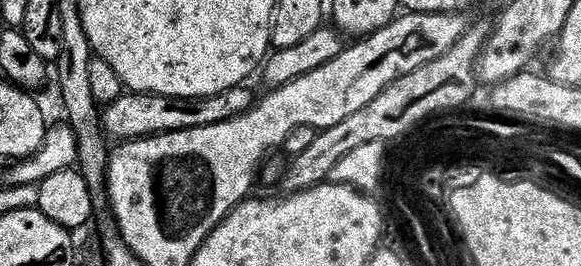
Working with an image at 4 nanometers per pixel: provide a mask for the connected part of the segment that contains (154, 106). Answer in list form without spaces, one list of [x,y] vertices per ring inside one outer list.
[[[246,86],[234,87],[207,98],[169,98],[159,94],[123,93],[121,98],[101,111],[101,127],[112,139],[137,140],[152,138],[156,134],[184,132],[192,128],[208,128],[212,124],[224,124],[253,109],[254,99]]]

